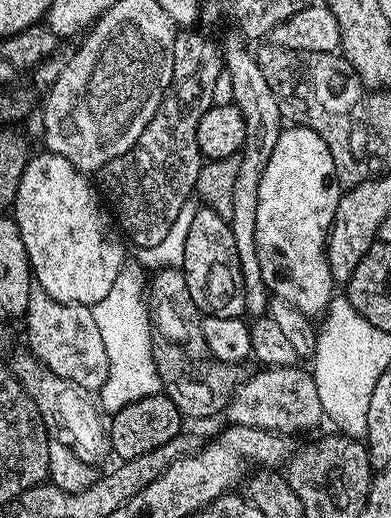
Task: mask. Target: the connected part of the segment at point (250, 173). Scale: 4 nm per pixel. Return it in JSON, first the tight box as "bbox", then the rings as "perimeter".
{"bbox":[224,37,284,272],"perimeter":[[[241,37],[238,38],[228,39],[226,46],[224,42],[224,70],[231,74],[233,105],[238,106],[244,116],[246,133],[238,158],[239,170],[236,172],[235,184],[232,186],[234,211],[228,219],[232,240],[236,240],[236,252],[240,252],[240,272],[242,272],[260,270],[260,256],[256,256],[258,185],[264,176],[264,168],[268,168],[272,148],[276,148],[276,140],[283,132],[284,119],[276,104],[276,96],[272,96],[272,88],[268,88],[268,80],[264,80],[264,72],[260,72],[257,57],[251,51],[249,54],[245,46],[247,43]]]}

